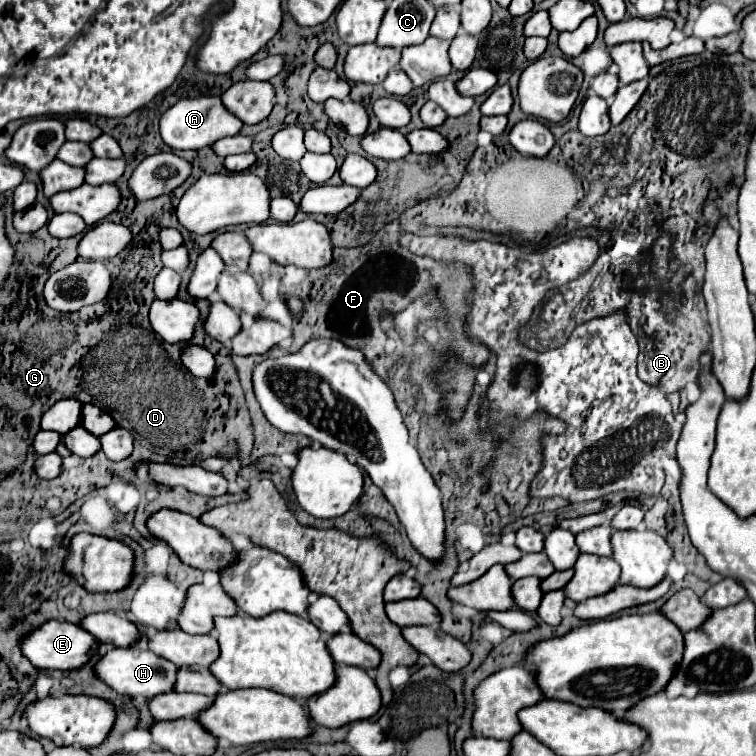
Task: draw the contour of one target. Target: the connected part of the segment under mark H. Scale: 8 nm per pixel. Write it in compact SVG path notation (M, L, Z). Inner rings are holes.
M128 647L128 649L112 649L108 651L102 661L96 665L96 675L114 691L122 695L142 695L142 697L156 697L168 691L174 691L174 677L176 677L178 667L170 663L168 659L146 651L138 647Z

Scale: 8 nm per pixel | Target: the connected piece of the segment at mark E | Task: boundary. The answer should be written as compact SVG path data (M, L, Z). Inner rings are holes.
M48 621L44 623L40 629L32 631L28 637L22 639L20 643L24 655L30 659L30 663L34 667L38 667L40 671L50 671L50 669L58 669L58 671L72 671L72 669L82 669L92 653L98 649L98 641L92 639L92 635L82 629L80 625L74 623L60 623L60 621Z

